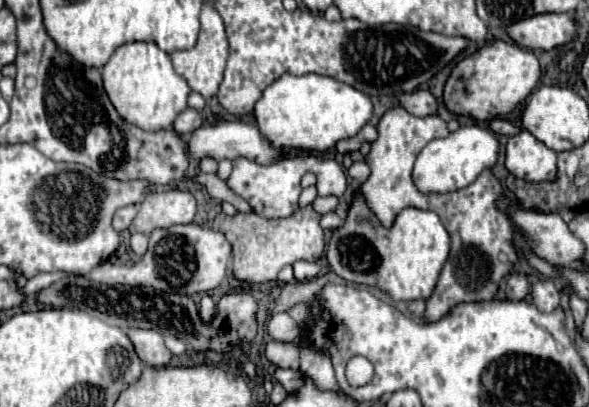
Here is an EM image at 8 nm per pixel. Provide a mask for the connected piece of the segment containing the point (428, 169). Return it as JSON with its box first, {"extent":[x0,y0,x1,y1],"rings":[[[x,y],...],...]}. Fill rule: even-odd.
{"extent":[412,124,498,194],"rings":[[[478,124],[462,126],[456,132],[448,134],[446,138],[438,138],[424,146],[420,154],[416,156],[412,178],[420,192],[424,194],[444,194],[452,190],[460,190],[462,186],[468,186],[474,182],[474,178],[496,164],[498,158],[498,140],[488,128],[482,128]]]}

